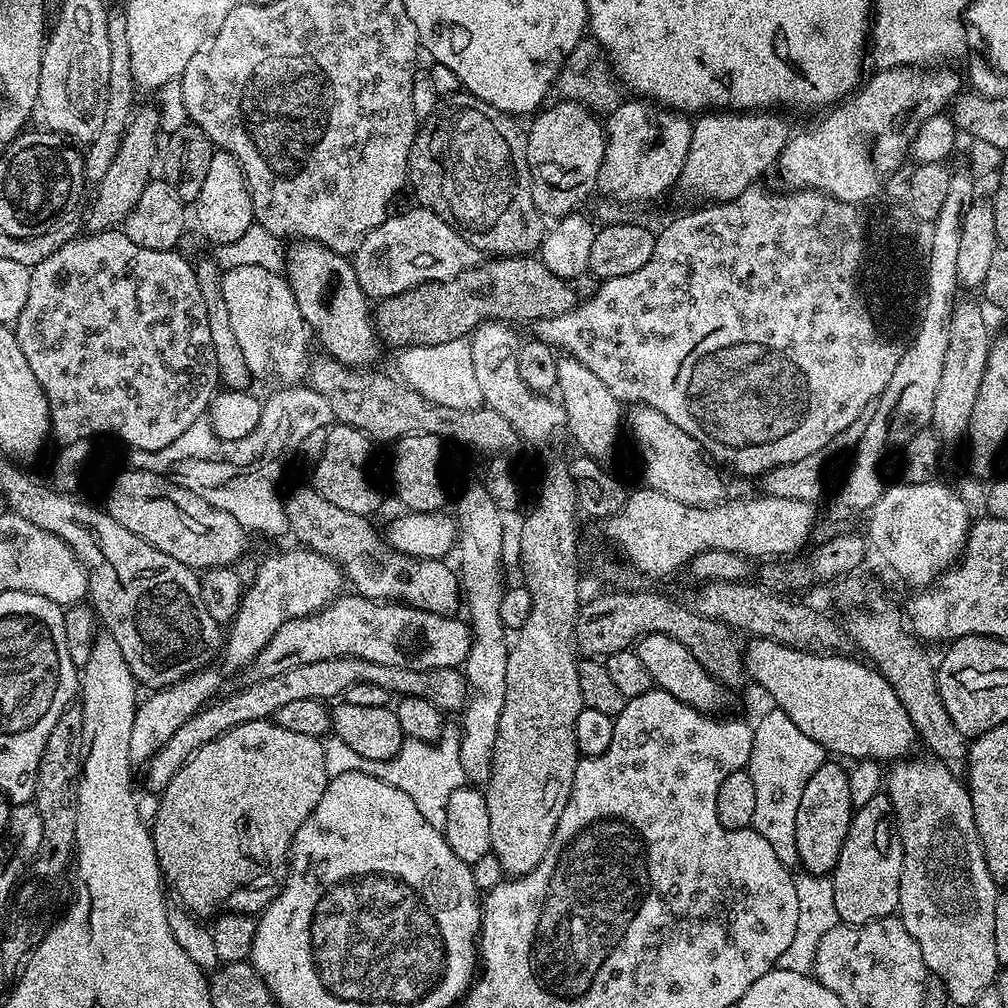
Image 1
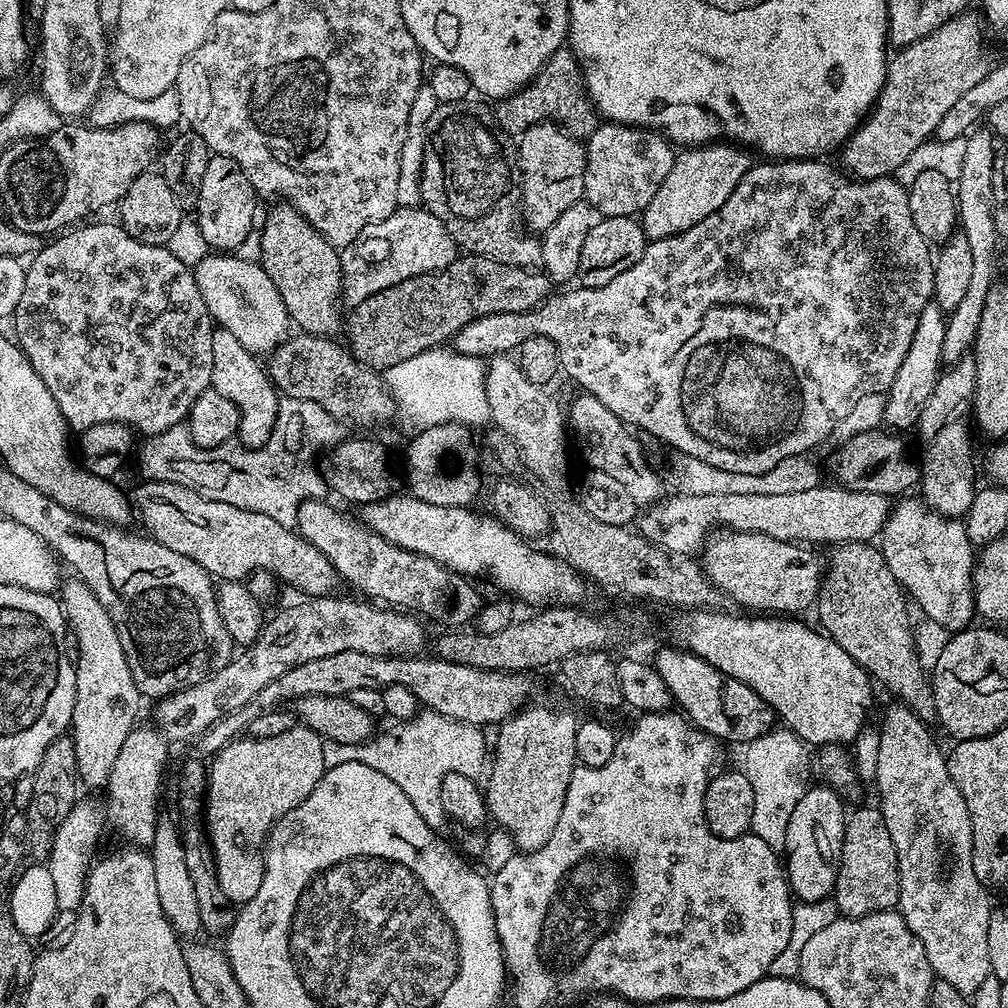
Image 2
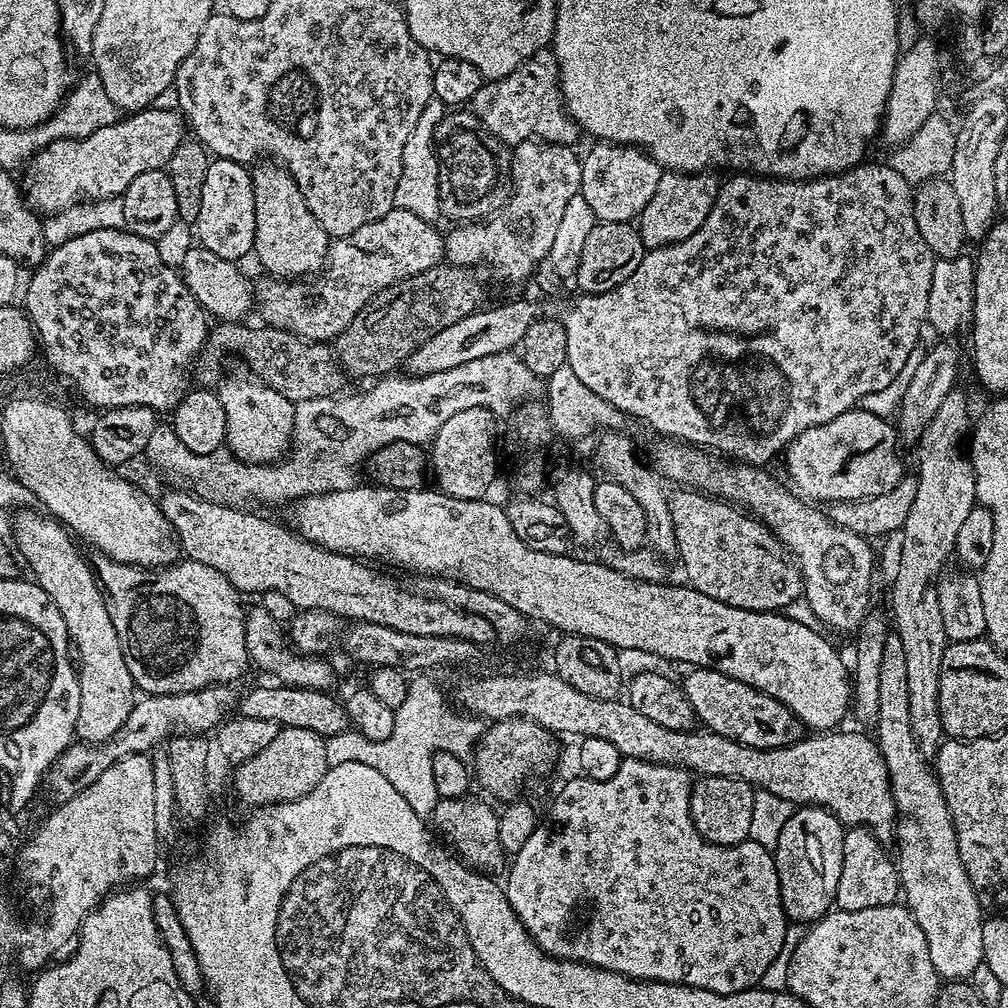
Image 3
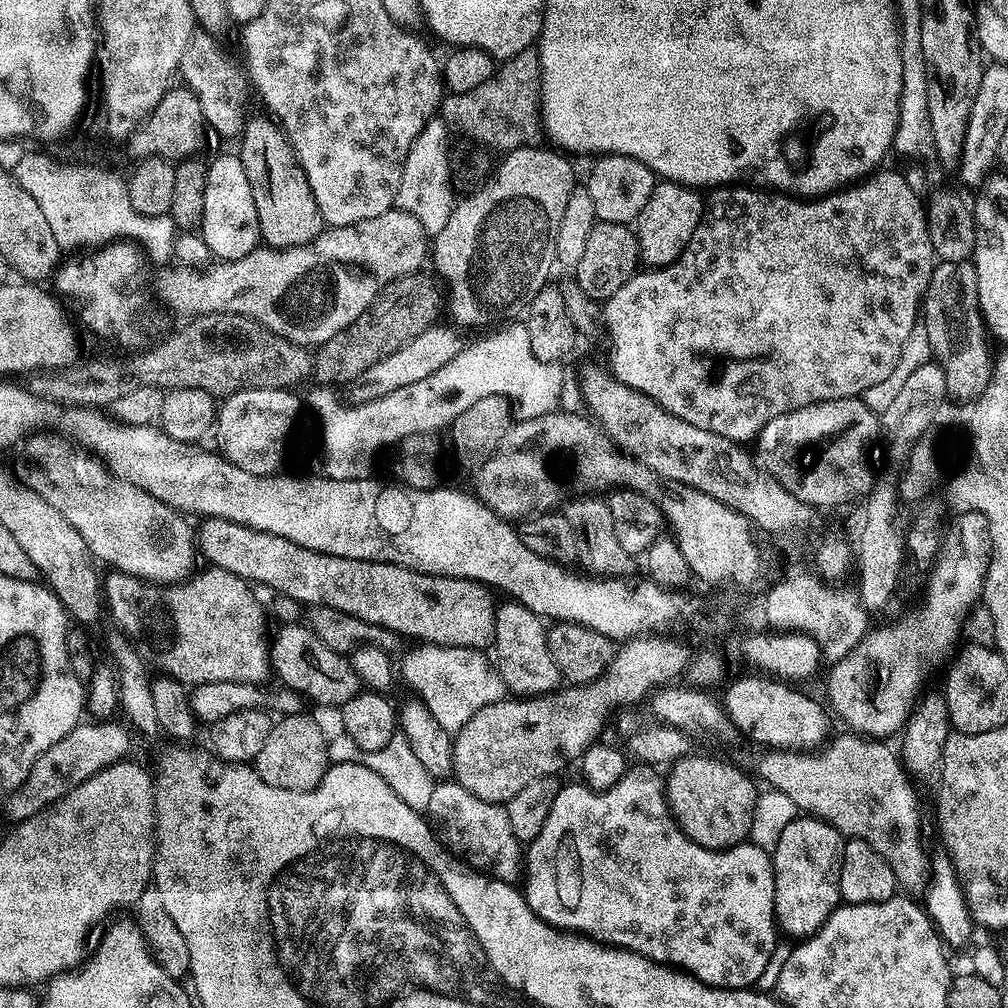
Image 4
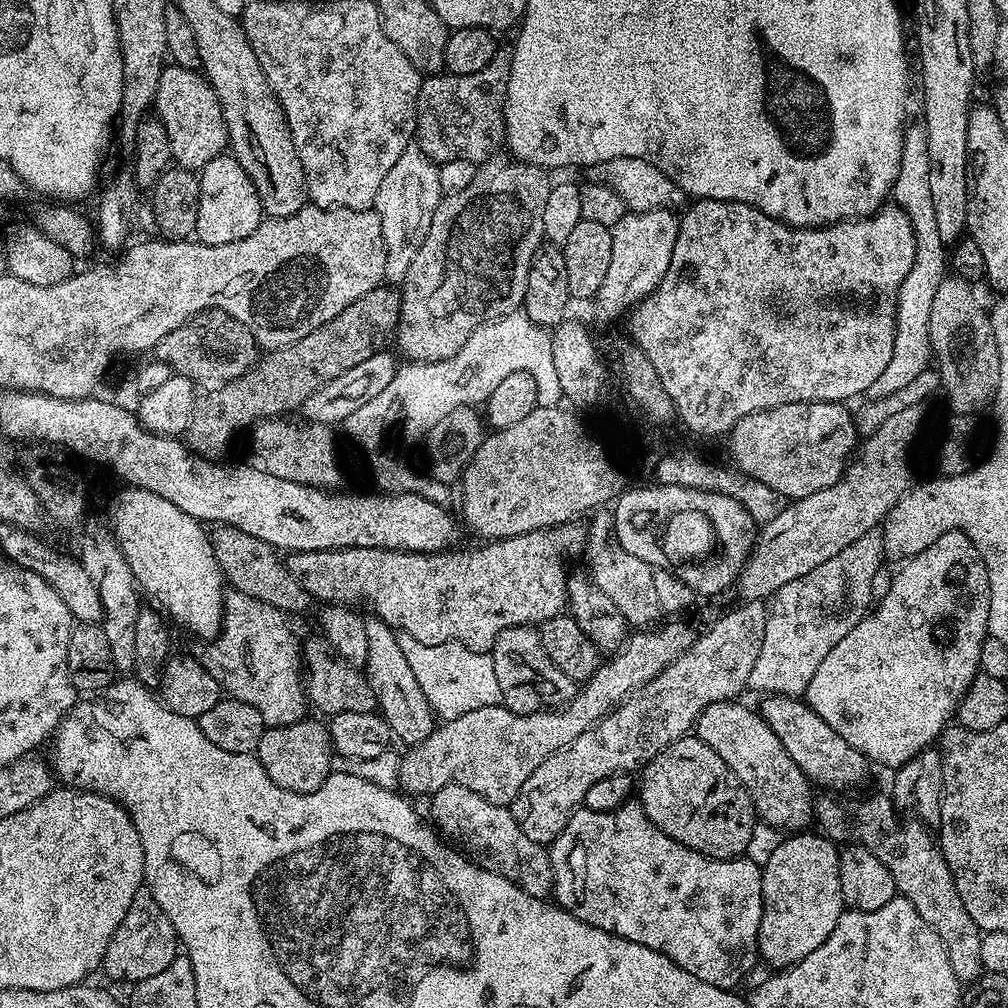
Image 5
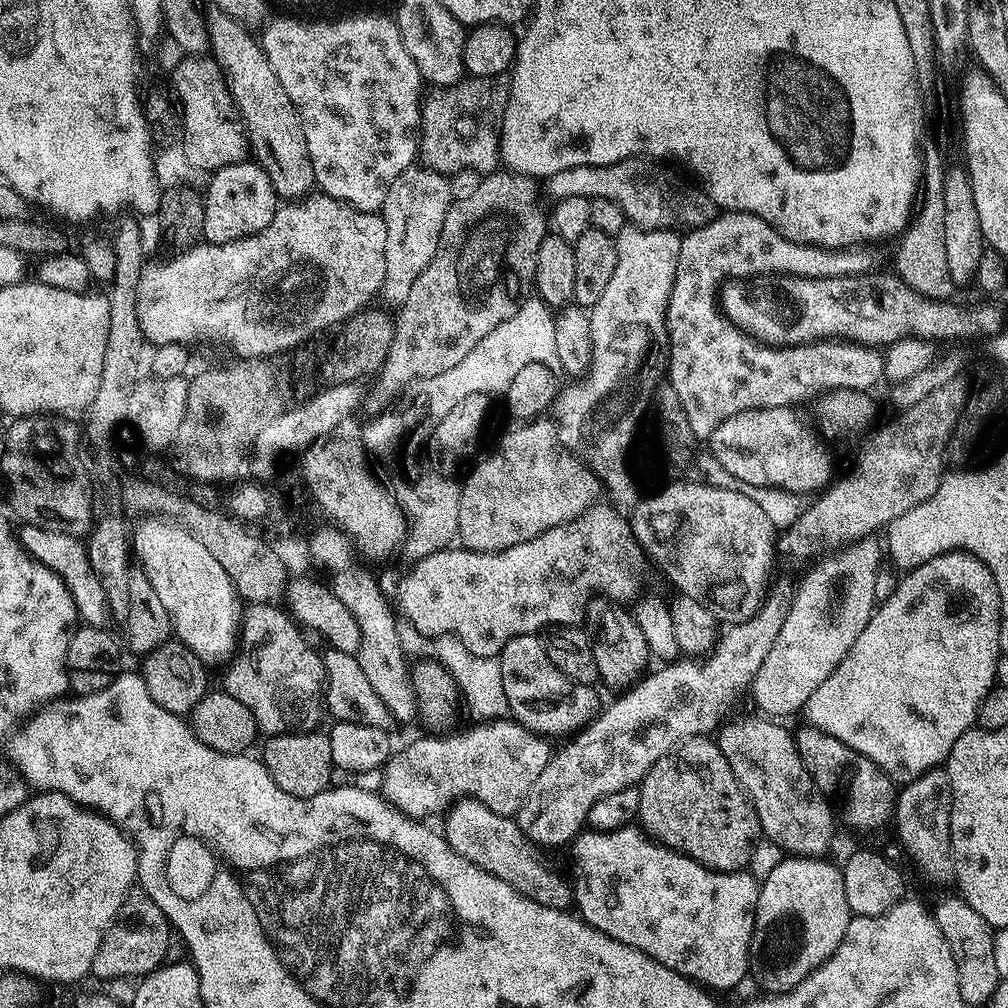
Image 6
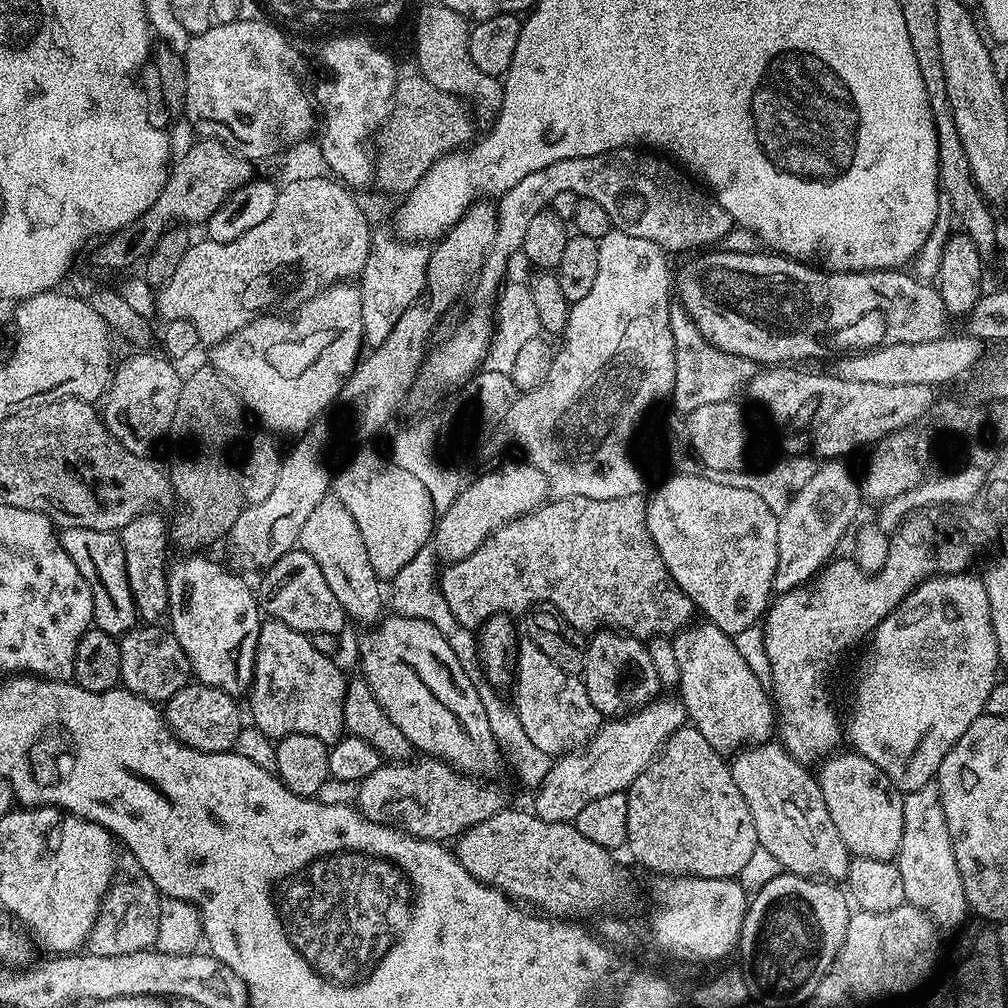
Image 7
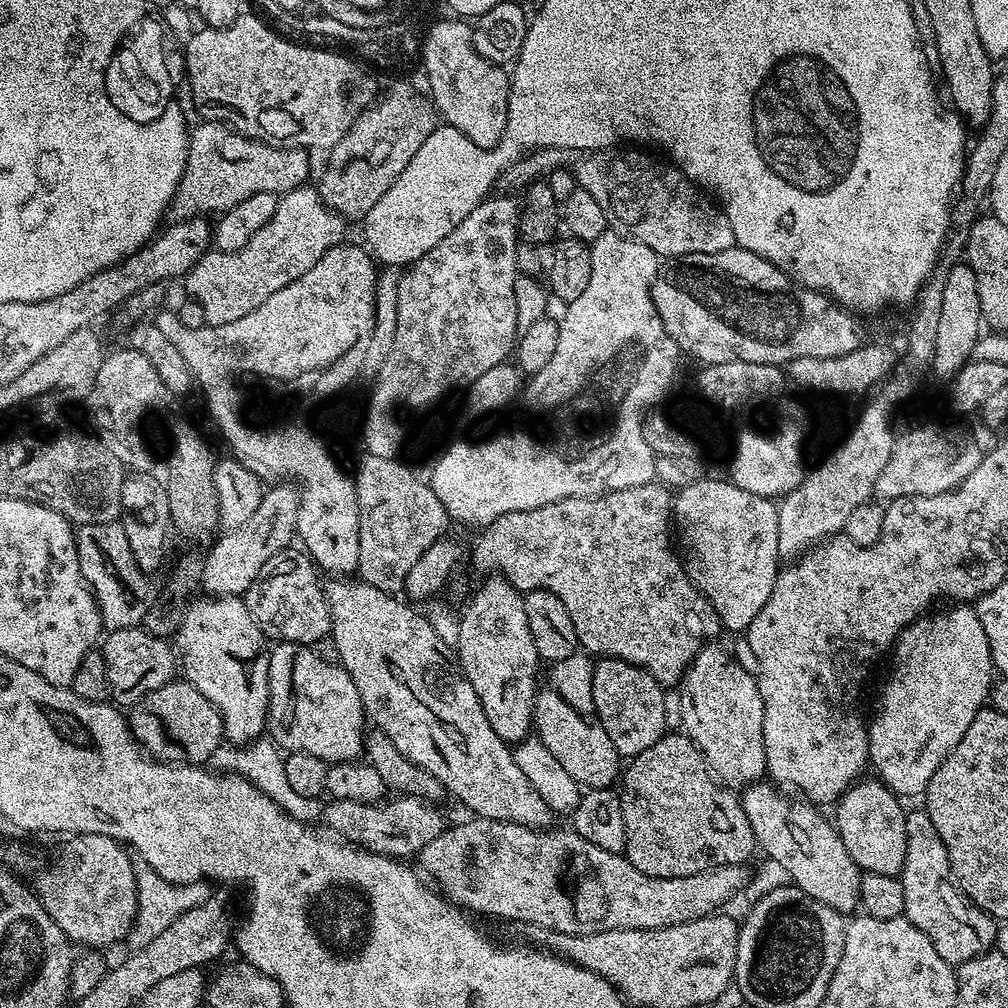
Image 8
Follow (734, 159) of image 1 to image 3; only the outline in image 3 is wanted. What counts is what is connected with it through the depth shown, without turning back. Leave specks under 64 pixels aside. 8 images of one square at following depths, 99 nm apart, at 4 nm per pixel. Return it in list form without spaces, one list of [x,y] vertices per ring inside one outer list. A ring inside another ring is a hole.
[[[705,170],[695,174],[665,171],[661,175],[654,189],[654,198],[646,202],[638,217],[638,231],[645,249],[665,248],[667,244],[676,244],[679,240],[690,238],[690,234],[699,230],[720,193],[721,177],[712,174]]]

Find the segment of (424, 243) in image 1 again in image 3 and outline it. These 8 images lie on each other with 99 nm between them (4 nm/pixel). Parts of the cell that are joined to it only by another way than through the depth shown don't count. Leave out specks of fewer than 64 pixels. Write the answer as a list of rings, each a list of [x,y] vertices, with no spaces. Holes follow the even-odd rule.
[[[393,207],[392,211],[387,212],[382,218],[377,220],[371,220],[368,224],[363,224],[358,230],[354,230],[354,234],[349,236],[341,236],[333,239],[330,244],[330,263],[323,269],[321,278],[317,284],[307,284],[309,281],[304,278],[268,278],[268,281],[264,285],[258,288],[258,310],[260,306],[260,312],[265,316],[267,323],[274,328],[280,328],[282,331],[292,332],[296,336],[301,336],[306,340],[310,341],[323,341],[332,342],[335,341],[336,337],[339,336],[342,330],[346,330],[346,326],[350,326],[350,322],[354,322],[356,317],[361,310],[368,305],[374,297],[376,297],[380,291],[384,288],[388,288],[391,284],[395,284],[398,280],[405,280],[407,276],[413,276],[419,272],[425,272],[434,267],[435,264],[441,263],[445,259],[446,253],[444,250],[445,237],[439,236],[435,232],[433,225],[429,221],[424,220],[418,214],[410,214],[410,210],[402,210],[398,207]]]

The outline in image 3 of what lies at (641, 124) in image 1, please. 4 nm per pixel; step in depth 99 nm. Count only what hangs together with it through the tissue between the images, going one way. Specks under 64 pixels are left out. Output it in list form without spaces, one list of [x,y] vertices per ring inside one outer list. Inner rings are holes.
[[[611,142],[593,143],[588,153],[583,153],[580,169],[582,182],[579,196],[586,198],[597,221],[627,224],[639,217],[640,211],[654,198],[654,189],[662,175],[662,169],[642,148],[630,144]]]

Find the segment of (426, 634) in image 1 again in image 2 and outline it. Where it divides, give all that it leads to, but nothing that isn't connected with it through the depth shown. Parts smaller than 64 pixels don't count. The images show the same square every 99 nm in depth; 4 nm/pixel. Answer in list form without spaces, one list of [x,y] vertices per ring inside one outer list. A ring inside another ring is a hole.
[[[313,596],[305,599],[305,604],[296,604],[285,612],[280,612],[272,621],[267,621],[263,627],[259,639],[255,643],[247,645],[243,650],[237,651],[232,660],[224,668],[215,669],[205,675],[202,682],[191,684],[189,688],[183,688],[180,692],[172,692],[169,696],[161,696],[155,701],[156,720],[159,731],[169,741],[188,740],[191,736],[203,737],[207,728],[214,726],[226,714],[246,706],[258,690],[263,690],[266,682],[274,682],[280,679],[280,675],[290,670],[296,664],[310,662],[314,658],[327,658],[330,654],[338,654],[342,650],[358,650],[362,654],[374,654],[375,656],[407,656],[421,651],[420,648],[420,624],[415,615],[404,610],[397,610],[392,606],[381,606],[367,599],[351,600],[348,596]]]

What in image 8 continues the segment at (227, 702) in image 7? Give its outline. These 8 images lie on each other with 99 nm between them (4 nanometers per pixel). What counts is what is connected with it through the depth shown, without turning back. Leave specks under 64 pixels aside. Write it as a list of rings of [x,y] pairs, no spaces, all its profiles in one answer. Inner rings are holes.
[[[173,678],[166,686],[146,694],[137,704],[131,705],[127,713],[128,728],[136,743],[144,749],[152,759],[173,764],[207,765],[208,759],[225,743],[224,723],[218,710],[197,688],[183,678]]]

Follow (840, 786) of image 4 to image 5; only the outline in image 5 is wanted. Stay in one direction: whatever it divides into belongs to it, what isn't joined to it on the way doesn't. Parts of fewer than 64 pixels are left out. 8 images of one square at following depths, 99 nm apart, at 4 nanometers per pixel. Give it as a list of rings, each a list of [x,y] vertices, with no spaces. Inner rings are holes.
[[[824,794],[824,796],[815,801],[814,820],[818,825],[819,831],[827,836],[829,840],[840,846],[850,844],[861,844],[874,854],[890,870],[890,878],[894,878],[894,886],[897,893],[905,896],[926,918],[926,922],[936,931],[938,938],[942,938],[942,946],[946,946],[946,958],[950,958],[950,967],[954,969],[954,974],[960,979],[961,985],[968,986],[980,979],[984,972],[982,966],[982,938],[984,933],[970,918],[970,913],[966,910],[966,905],[962,903],[962,898],[958,894],[956,880],[952,876],[952,871],[948,869],[947,862],[944,861],[944,855],[940,853],[937,841],[934,839],[927,827],[919,822],[907,822],[904,824],[905,817],[898,811],[891,795],[884,796],[864,796],[861,800],[848,800],[852,798],[841,798],[836,794]]]

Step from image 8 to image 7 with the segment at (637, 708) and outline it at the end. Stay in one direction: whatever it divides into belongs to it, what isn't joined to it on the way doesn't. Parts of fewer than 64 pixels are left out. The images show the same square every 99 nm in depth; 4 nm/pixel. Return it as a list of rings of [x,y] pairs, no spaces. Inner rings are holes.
[[[597,630],[591,633],[584,650],[582,679],[586,694],[590,694],[590,702],[594,702],[604,718],[627,716],[657,699],[662,692],[658,670],[654,670],[654,658],[650,658],[647,643],[641,637],[630,636],[623,630]]]

